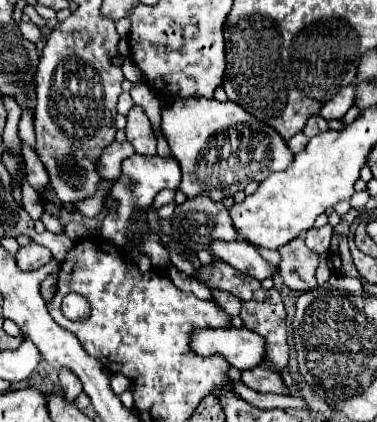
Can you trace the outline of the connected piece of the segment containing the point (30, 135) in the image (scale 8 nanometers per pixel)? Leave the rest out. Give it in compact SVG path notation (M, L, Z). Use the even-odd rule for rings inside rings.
M22 110L18 134L20 134L20 140L34 150L34 120L32 120L32 114L28 110Z

